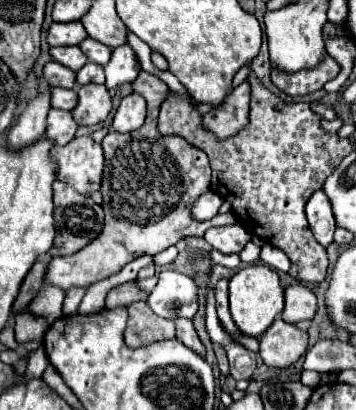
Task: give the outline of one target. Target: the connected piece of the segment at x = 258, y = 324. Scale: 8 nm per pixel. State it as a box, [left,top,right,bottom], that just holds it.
[229,265,283,337]

